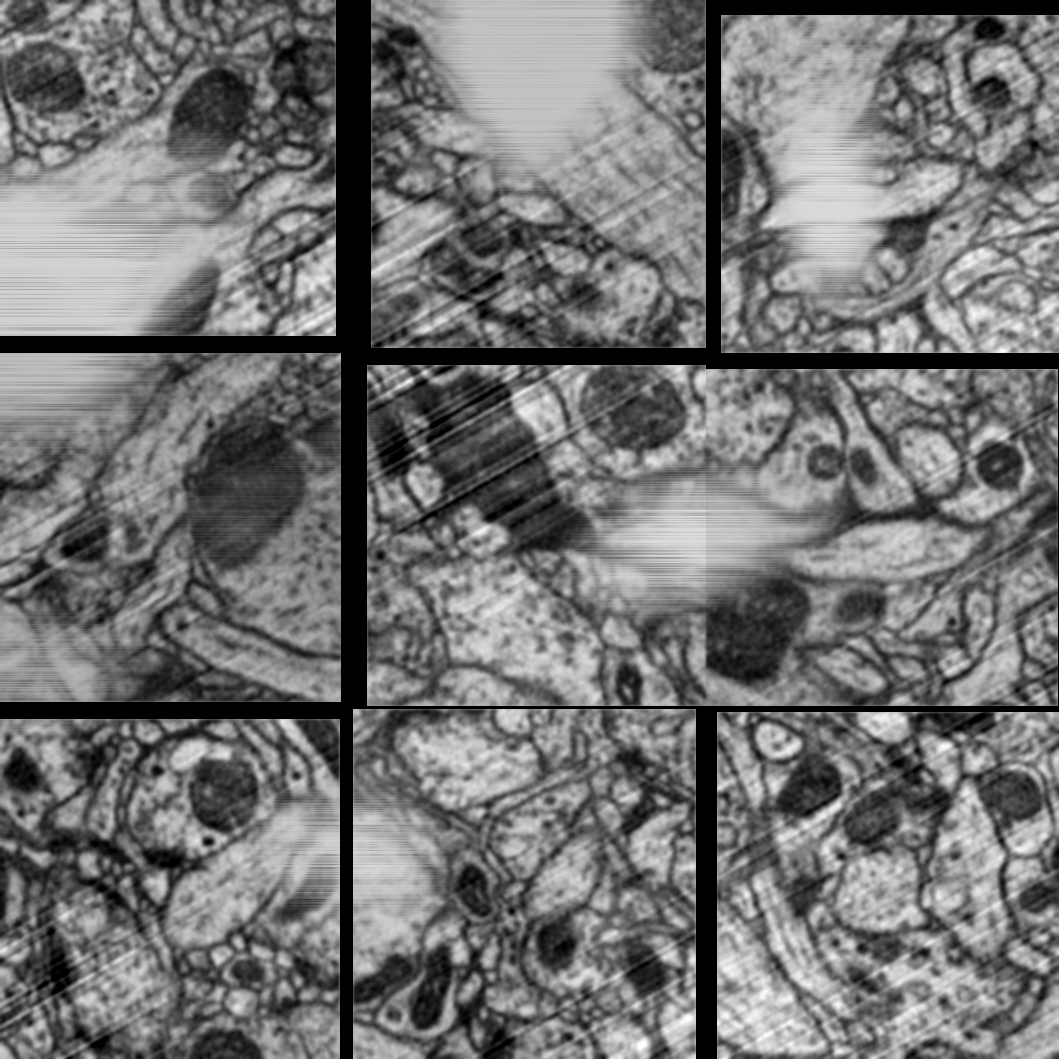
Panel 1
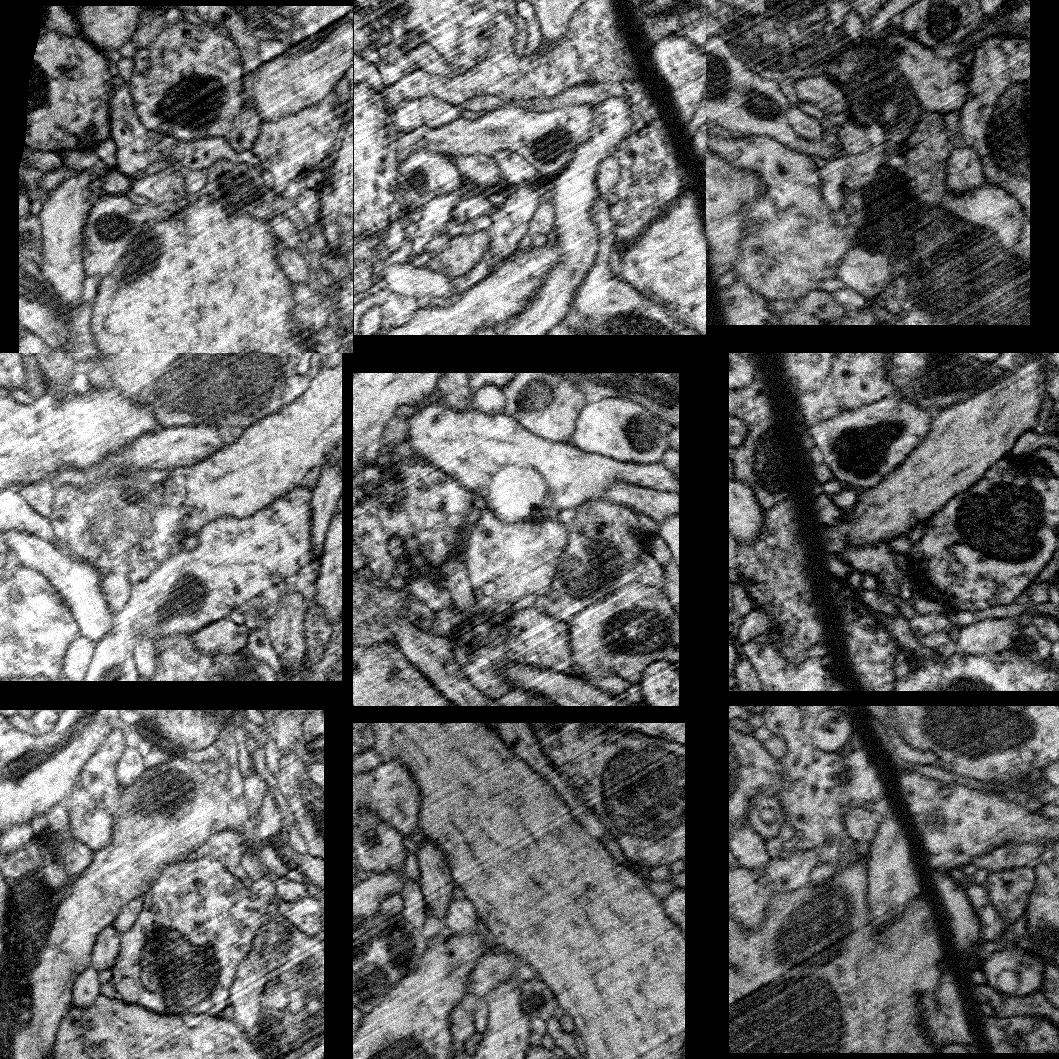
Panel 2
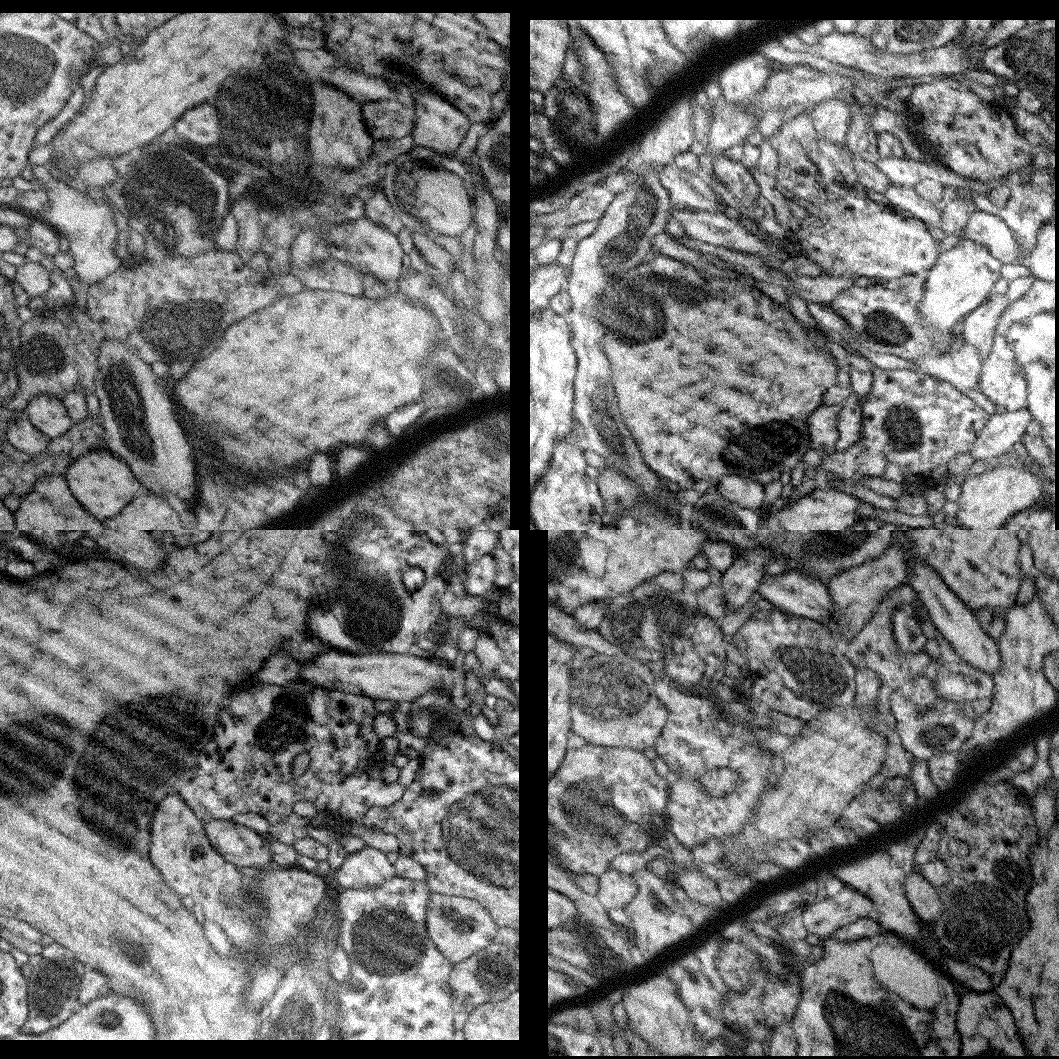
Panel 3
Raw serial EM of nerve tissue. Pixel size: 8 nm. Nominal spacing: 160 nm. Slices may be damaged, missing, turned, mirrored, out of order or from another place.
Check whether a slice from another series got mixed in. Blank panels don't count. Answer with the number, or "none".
none

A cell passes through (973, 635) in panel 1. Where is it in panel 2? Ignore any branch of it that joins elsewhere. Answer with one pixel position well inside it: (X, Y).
(862, 826)

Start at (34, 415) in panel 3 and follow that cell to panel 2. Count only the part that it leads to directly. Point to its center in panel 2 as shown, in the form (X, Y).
(526, 480)

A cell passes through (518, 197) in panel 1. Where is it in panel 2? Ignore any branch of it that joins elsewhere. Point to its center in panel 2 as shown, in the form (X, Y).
(437, 888)

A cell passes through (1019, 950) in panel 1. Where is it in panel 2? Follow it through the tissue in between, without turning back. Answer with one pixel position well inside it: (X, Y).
(452, 387)

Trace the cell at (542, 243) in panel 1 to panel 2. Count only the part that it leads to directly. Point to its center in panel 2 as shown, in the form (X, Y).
(377, 848)

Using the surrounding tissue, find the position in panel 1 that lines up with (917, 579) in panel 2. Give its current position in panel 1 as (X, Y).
(150, 857)

